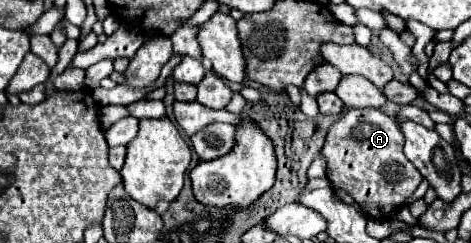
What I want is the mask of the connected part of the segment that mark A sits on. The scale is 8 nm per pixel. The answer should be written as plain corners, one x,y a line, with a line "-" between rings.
349,108
331,128
323,146
323,156
327,158
327,178
331,186
335,188
333,192
349,206
361,210
365,218
375,218
375,220
387,220
395,214
405,204
405,198
409,198
417,186
421,184
421,174
417,174
417,168
411,166
411,162
403,154
403,142
405,136
395,122
395,118
385,116
381,110
373,108

